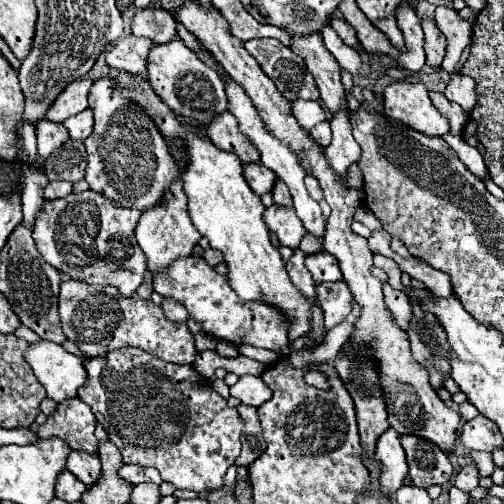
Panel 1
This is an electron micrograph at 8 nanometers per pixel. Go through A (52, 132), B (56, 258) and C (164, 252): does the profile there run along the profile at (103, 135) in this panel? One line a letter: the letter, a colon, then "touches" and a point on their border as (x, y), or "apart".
A: apart
B: touches (115, 201)
C: touches (170, 184)

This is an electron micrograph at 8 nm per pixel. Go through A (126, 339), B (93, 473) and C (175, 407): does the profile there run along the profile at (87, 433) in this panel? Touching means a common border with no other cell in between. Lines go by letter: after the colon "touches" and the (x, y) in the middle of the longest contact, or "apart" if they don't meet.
A: apart
B: touches (85, 452)
C: touches (89, 406)

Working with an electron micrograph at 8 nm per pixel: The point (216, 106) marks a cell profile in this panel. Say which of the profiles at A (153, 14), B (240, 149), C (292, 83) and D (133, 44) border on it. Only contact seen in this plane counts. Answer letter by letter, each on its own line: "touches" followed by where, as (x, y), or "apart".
A: touches (166, 42)
B: touches (214, 117)
C: apart
D: touches (147, 60)

